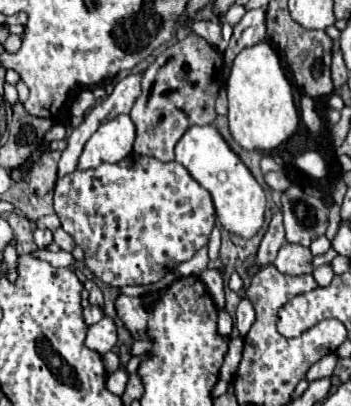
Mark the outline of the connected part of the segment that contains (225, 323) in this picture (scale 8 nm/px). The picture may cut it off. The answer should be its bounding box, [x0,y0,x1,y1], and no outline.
[217,309,233,337]

